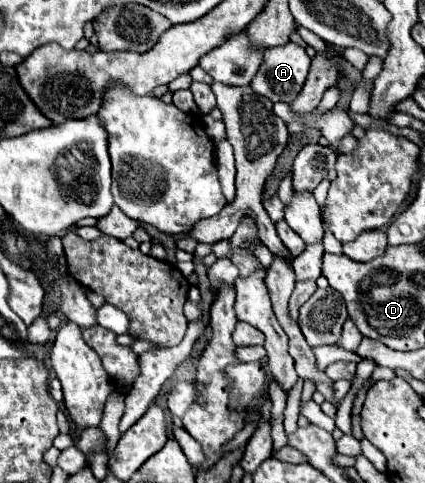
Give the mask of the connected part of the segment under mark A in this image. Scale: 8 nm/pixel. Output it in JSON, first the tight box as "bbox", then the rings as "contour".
{"bbox":[251,43,311,101],"contour":[[[287,43],[283,47],[265,49],[263,63],[255,73],[251,87],[255,93],[275,101],[293,101],[305,83],[311,59],[303,47]]]}

